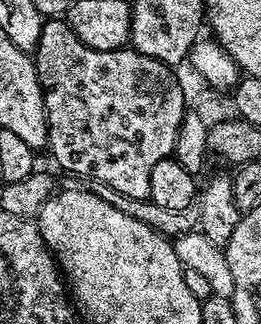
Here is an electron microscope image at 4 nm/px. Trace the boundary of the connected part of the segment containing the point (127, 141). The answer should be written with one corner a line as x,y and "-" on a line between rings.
63,18
44,19
33,59
39,85
43,88
47,148
52,158
65,171
84,176
87,182
104,184
129,198
148,199
149,174
153,174
157,162
172,155
179,127
183,124
183,88
175,81
171,73
174,71
153,58
145,58
145,54
130,46
112,52
87,48

